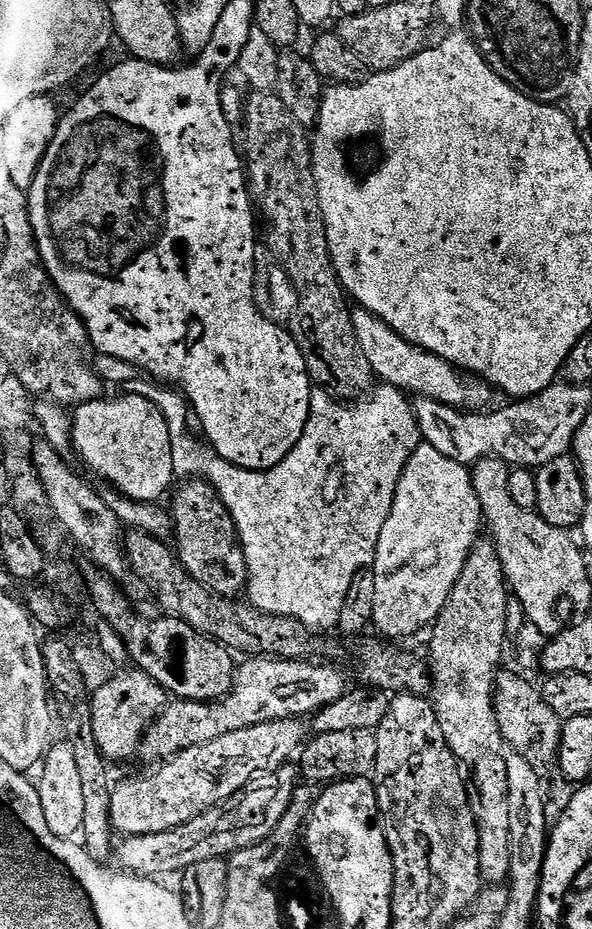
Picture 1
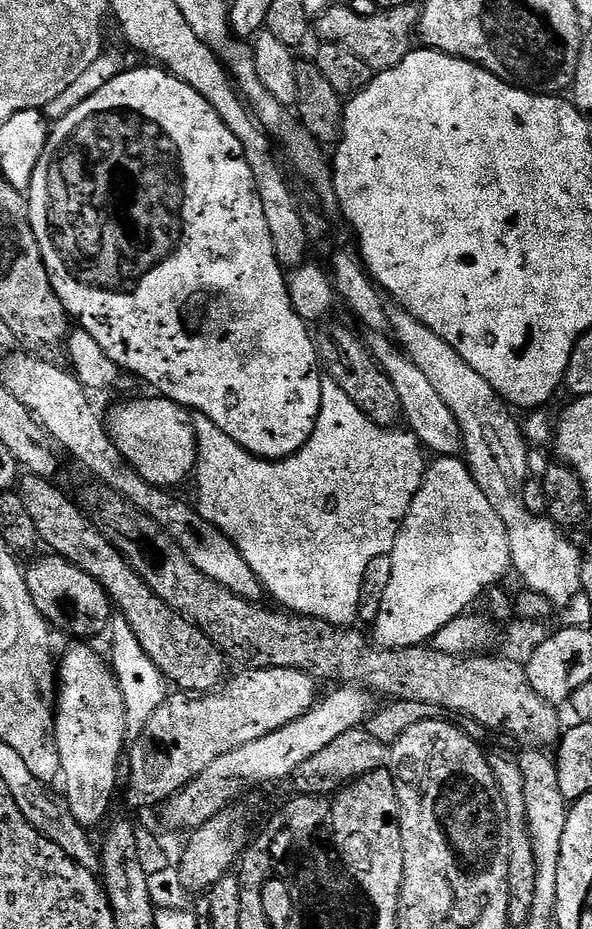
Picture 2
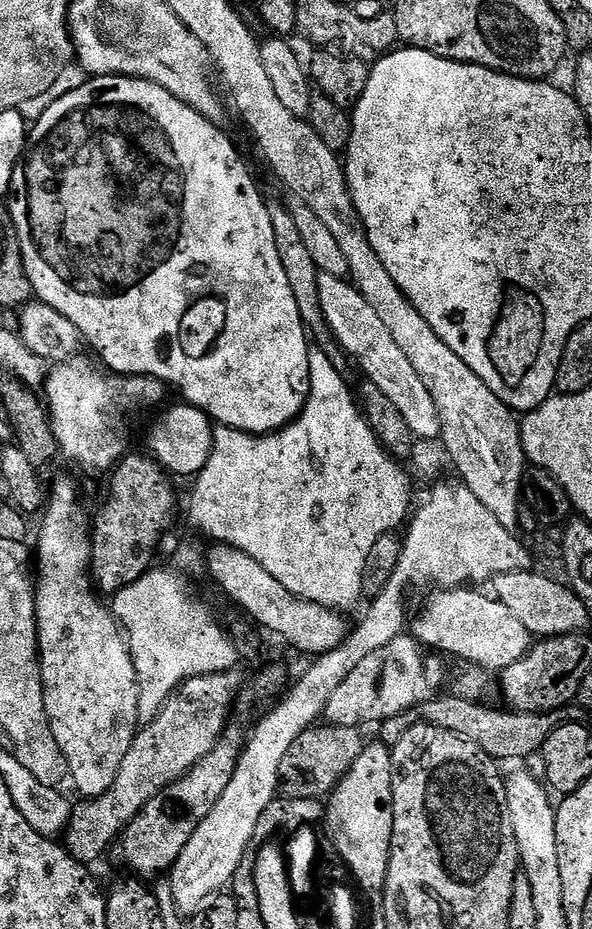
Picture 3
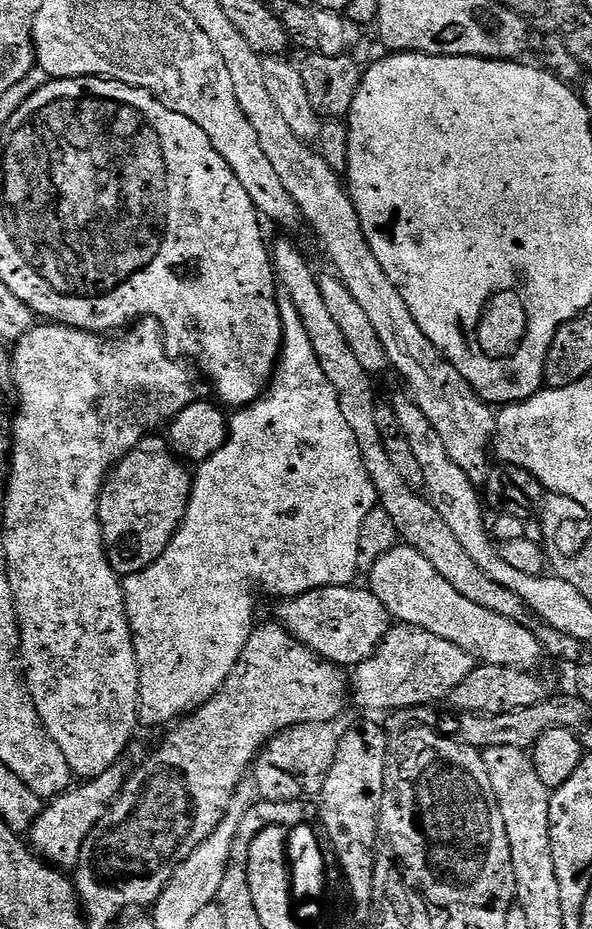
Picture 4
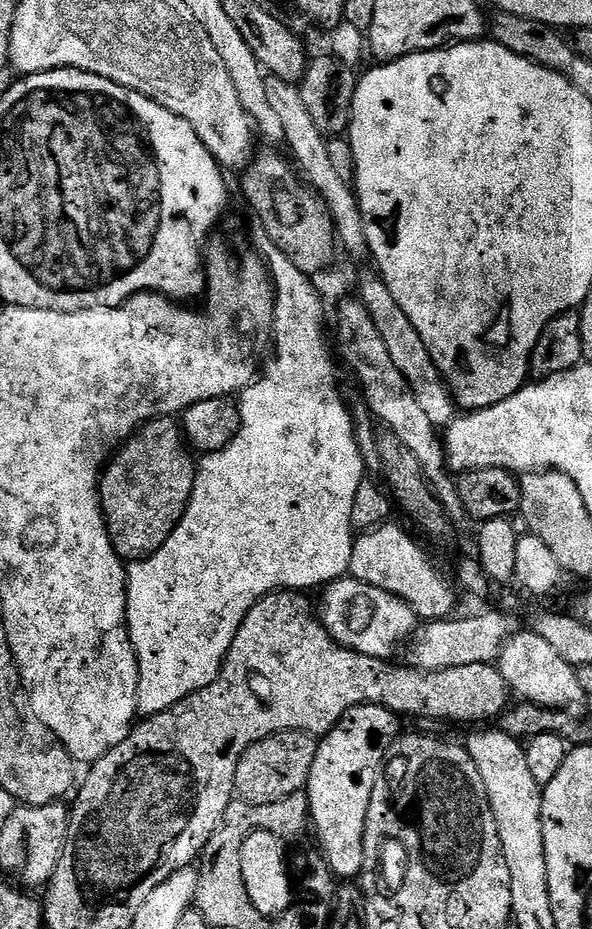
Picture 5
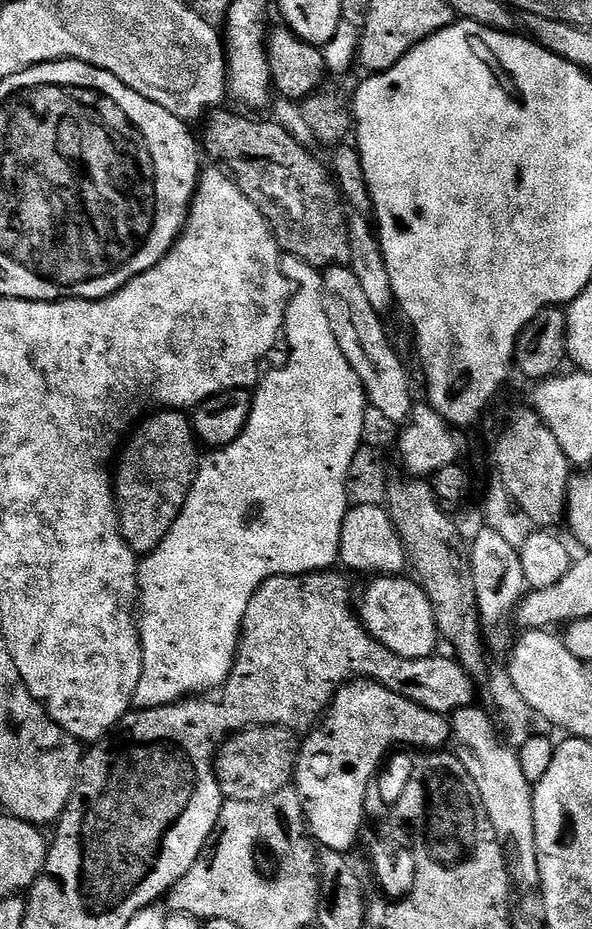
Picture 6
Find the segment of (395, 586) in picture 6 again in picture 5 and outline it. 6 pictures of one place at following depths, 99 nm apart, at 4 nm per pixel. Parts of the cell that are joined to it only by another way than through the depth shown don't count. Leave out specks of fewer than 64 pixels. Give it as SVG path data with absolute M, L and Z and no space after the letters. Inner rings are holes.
M341 578L327 585L322 595L318 608L324 628L337 644L352 648L358 654L388 662L393 659L392 647L395 644L407 645L416 635L418 617L415 610L386 590L378 590L361 580Z

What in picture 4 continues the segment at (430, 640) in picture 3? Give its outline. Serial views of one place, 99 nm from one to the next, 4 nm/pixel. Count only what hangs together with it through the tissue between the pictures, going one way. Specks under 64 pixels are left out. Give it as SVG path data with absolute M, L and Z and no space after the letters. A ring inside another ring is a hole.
M397 546L382 554L372 569L366 573L367 587L376 595L378 602L386 606L393 621L418 626L454 642L485 664L502 664L506 668L535 669L536 655L542 649L538 638L528 628L510 618L502 618L482 606L462 598L457 590L435 570L414 548Z

